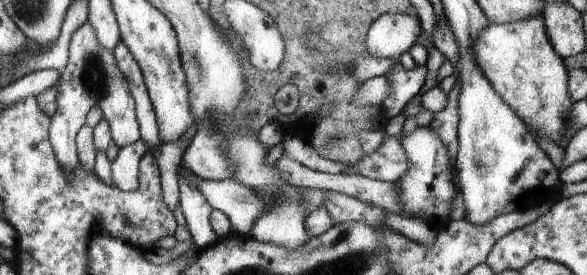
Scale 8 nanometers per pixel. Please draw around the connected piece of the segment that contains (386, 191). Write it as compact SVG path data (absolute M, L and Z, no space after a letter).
M282 155L278 161L278 169L282 171L282 177L286 177L286 181L290 181L292 185L296 187L302 187L302 189L322 189L322 191L334 191L334 193L340 193L340 195L346 195L350 199L360 199L364 203L370 203L374 207L380 207L380 209L390 209L390 211L396 211L398 215L402 213L398 203L396 203L396 189L392 187L392 183L382 183L382 181L372 181L372 179L366 179L366 177L346 177L346 175L328 175L328 173L320 173L320 171L314 171L310 169L308 165L302 165L302 163L296 163L292 157L288 155Z

